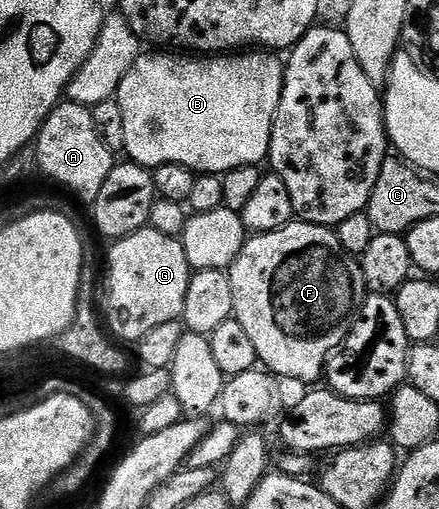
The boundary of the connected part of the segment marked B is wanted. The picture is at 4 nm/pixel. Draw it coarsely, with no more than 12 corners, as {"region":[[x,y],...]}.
{"region":[[273,52],[142,53],[124,153],[223,176],[264,163]]}

